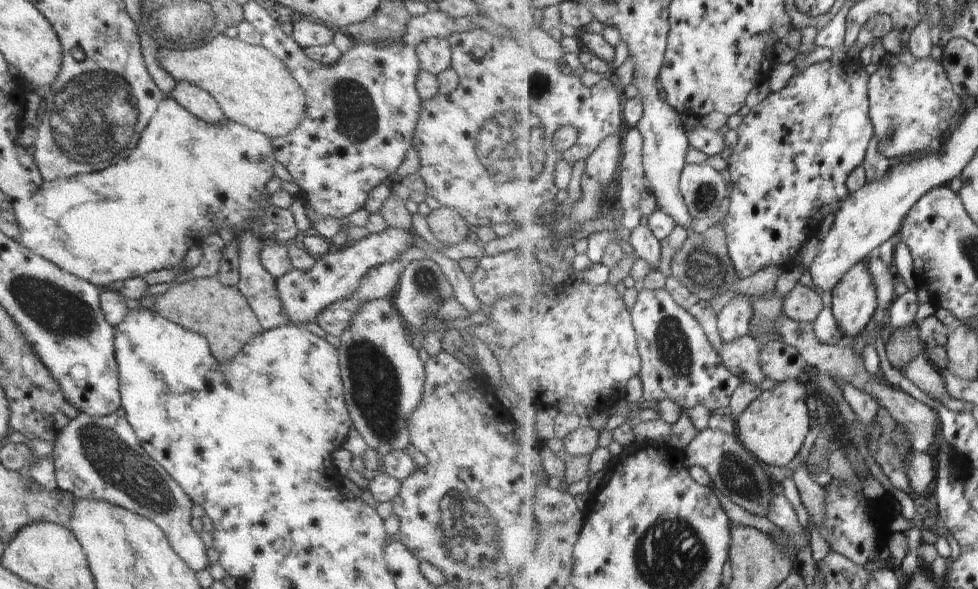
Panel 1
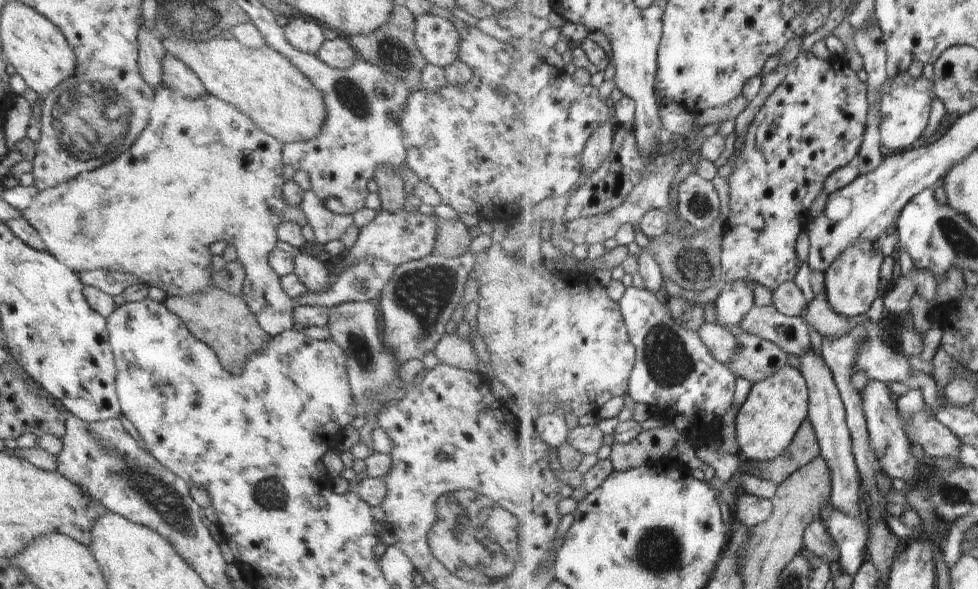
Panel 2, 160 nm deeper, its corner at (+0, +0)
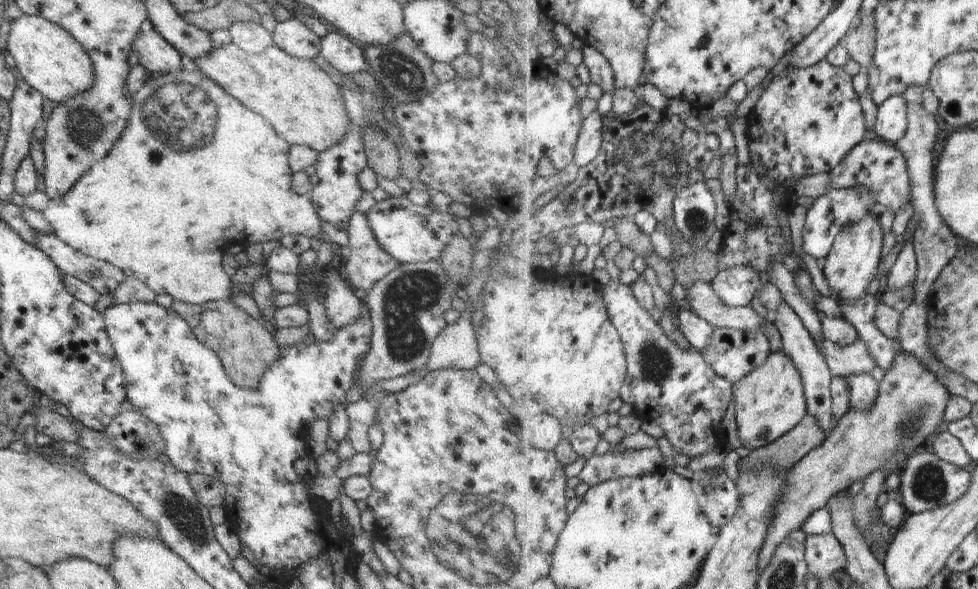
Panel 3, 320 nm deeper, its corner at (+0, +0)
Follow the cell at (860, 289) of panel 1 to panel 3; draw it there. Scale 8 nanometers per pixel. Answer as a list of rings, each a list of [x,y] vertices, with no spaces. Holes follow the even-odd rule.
[[[881,209],[848,225],[836,239],[832,252],[825,260],[825,273],[830,279],[832,295],[838,302],[858,300],[866,296],[870,282],[878,276],[883,263],[884,228],[880,224]]]

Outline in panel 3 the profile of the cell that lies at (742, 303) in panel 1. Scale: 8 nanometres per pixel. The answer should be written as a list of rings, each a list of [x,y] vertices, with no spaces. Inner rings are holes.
[[[740,265],[730,270],[721,271],[713,282],[716,292],[731,307],[746,307],[752,298],[758,297],[764,287],[761,272],[756,267]]]

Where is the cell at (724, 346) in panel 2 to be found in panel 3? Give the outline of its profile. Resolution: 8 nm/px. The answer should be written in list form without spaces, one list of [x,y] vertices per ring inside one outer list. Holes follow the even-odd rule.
[[[680,309],[677,314],[679,329],[691,342],[694,350],[701,351],[710,344],[716,330],[707,320],[704,320],[694,310]]]

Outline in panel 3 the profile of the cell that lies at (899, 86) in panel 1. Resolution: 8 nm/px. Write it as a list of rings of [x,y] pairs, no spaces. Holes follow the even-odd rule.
[[[895,96],[880,106],[874,134],[891,144],[898,143],[909,129],[909,108],[905,96]]]

